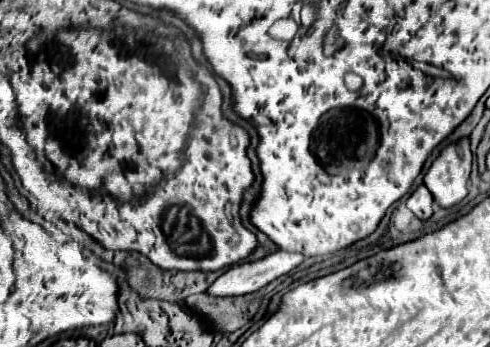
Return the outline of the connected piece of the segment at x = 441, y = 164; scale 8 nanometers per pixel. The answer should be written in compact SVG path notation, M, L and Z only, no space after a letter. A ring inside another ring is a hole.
M463 138L455 144L445 146L437 160L433 160L431 168L425 174L425 186L441 208L451 208L469 194L469 174L471 150L469 138Z

